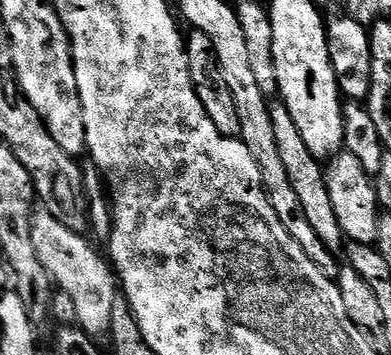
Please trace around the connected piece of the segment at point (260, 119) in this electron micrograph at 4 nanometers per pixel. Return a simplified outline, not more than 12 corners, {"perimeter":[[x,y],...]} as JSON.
{"perimeter":[[270,107],[237,109],[277,217],[319,269],[339,271],[280,158]]}

